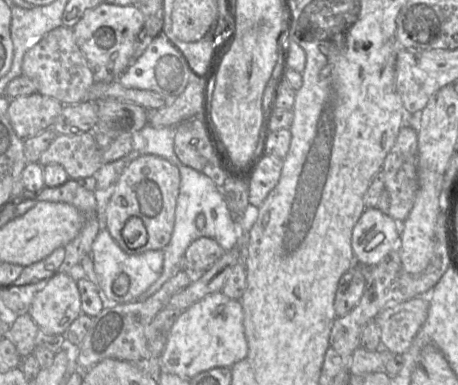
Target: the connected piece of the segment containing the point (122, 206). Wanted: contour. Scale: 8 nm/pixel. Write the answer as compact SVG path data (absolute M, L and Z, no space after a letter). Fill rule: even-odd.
M139 156L123 170L114 184L114 191L110 198L104 200L98 197L99 228L107 229L123 252L129 255L142 254L148 250L163 250L172 236L179 187L180 173L175 165L159 156ZM132 216L142 220L147 232L147 243L133 249L127 247L121 234L126 221Z

